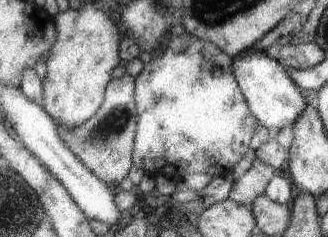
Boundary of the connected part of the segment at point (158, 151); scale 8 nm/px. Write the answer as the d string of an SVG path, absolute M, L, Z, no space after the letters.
M186 33L170 37L162 51L144 63L134 80L138 123L133 166L158 176L164 163L172 161L198 165L196 171L216 177L244 159L261 123L237 82L234 60L214 43Z

